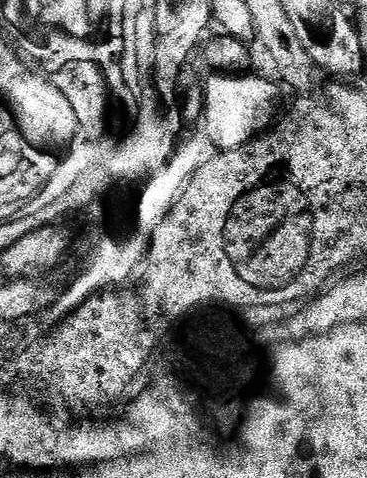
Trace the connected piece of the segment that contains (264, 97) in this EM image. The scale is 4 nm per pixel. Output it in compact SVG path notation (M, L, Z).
M258 73L211 74L204 90L204 124L209 146L235 148L250 143L275 122L278 91Z

